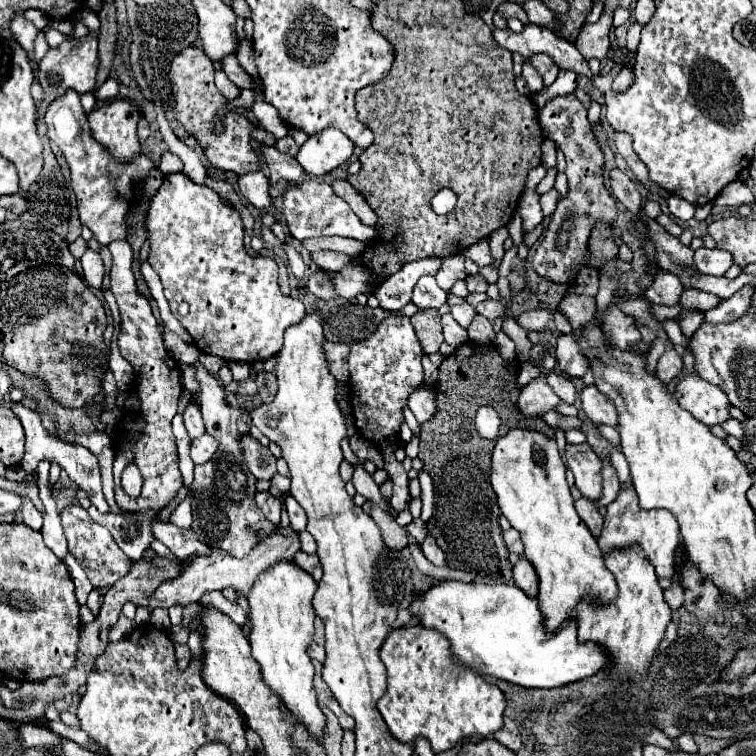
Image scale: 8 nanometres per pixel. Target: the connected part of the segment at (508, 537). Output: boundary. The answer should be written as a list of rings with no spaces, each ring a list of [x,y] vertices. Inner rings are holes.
[[[507,530],[503,532],[503,538],[505,538],[505,544],[507,544],[507,550],[509,552],[515,552],[519,556],[523,556],[523,542],[521,542],[521,536],[517,530]]]

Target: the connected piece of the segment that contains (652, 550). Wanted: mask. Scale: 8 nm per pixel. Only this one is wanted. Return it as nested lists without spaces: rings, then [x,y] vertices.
[[[621,488],[619,496],[613,504],[607,506],[605,516],[605,528],[599,536],[599,548],[603,552],[603,558],[609,556],[615,548],[631,548],[631,544],[637,544],[647,554],[649,562],[655,566],[657,578],[673,578],[675,572],[675,550],[679,546],[679,526],[673,514],[669,510],[643,510],[637,502],[637,492],[629,488]]]

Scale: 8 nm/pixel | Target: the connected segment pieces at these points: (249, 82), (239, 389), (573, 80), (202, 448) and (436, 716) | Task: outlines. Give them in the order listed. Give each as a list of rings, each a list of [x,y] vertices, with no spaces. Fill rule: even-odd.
[[[225,58],[223,62],[223,72],[229,76],[229,80],[233,80],[239,88],[251,88],[253,86],[253,78],[239,66],[237,58]]]
[[[249,378],[249,380],[241,382],[241,384],[231,382],[231,384],[227,386],[227,390],[229,390],[229,392],[237,392],[237,394],[245,394],[245,396],[255,396],[255,394],[257,394],[257,384]]]
[[[561,70],[559,76],[557,76],[557,80],[555,80],[551,86],[543,88],[541,92],[533,94],[531,100],[533,100],[533,104],[537,106],[537,110],[541,110],[541,106],[545,106],[545,102],[547,102],[549,98],[567,96],[567,94],[571,94],[575,88],[577,88],[577,74],[575,74],[575,72],[569,72],[569,70]]]
[[[203,434],[191,444],[191,458],[195,464],[205,464],[217,452],[217,440],[211,434]]]
[[[421,626],[393,630],[381,646],[381,660],[387,666],[387,692],[377,702],[377,708],[389,726],[389,732],[399,742],[415,742],[417,738],[425,738],[433,752],[441,754],[463,738],[491,738],[503,728],[503,692],[485,682],[479,674],[473,674],[473,670],[457,670],[457,666],[453,666],[453,658],[449,658],[449,640],[443,634],[437,634],[437,630],[425,630]]]

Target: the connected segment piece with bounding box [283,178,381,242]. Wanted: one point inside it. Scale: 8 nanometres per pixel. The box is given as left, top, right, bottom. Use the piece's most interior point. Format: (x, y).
(311, 208)

